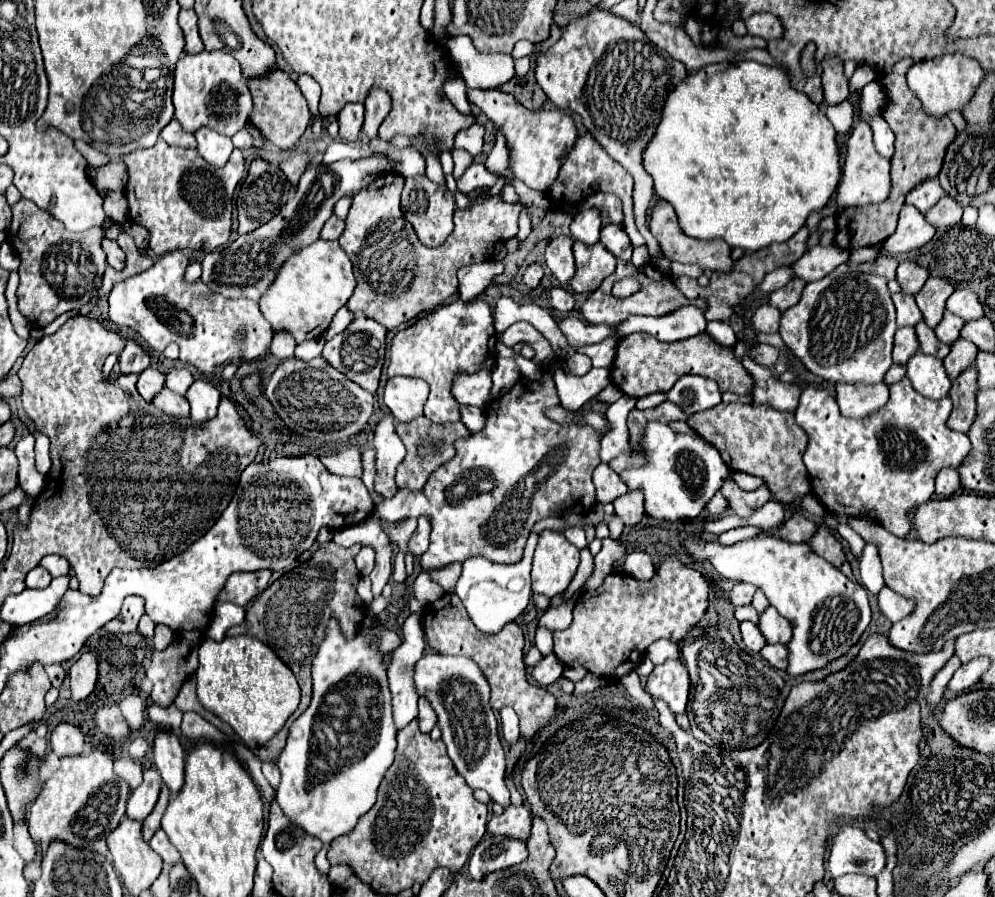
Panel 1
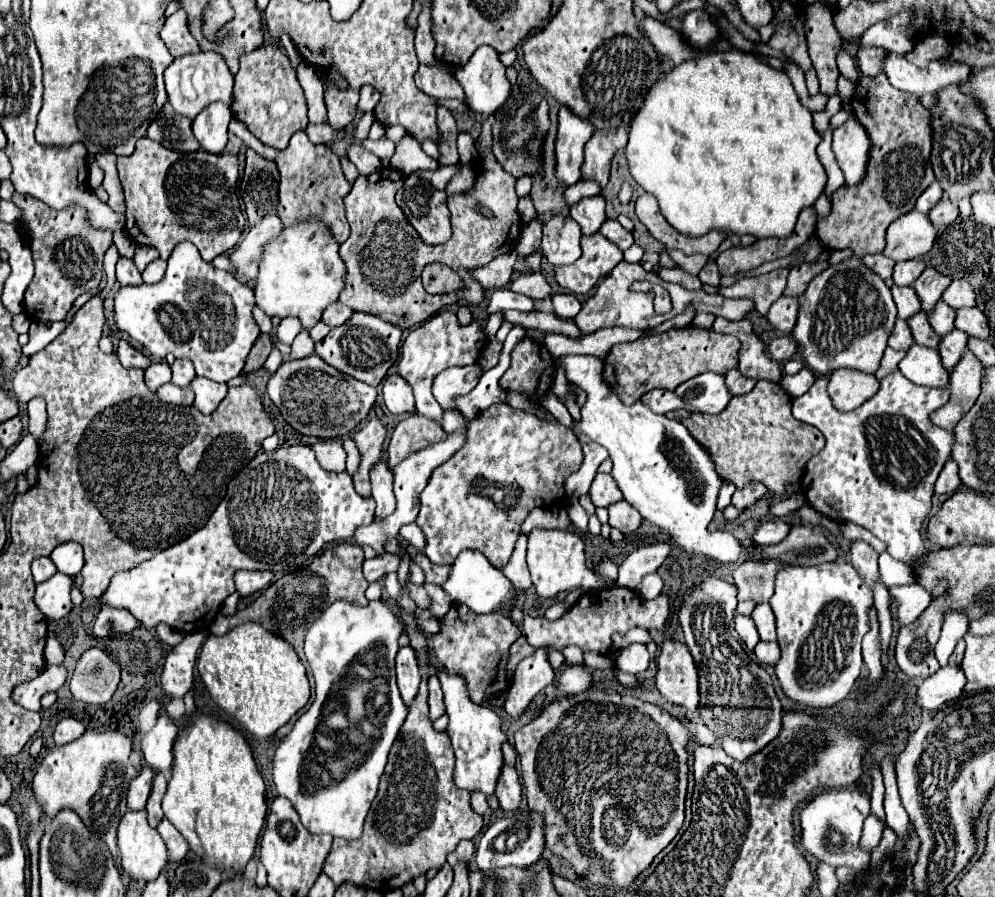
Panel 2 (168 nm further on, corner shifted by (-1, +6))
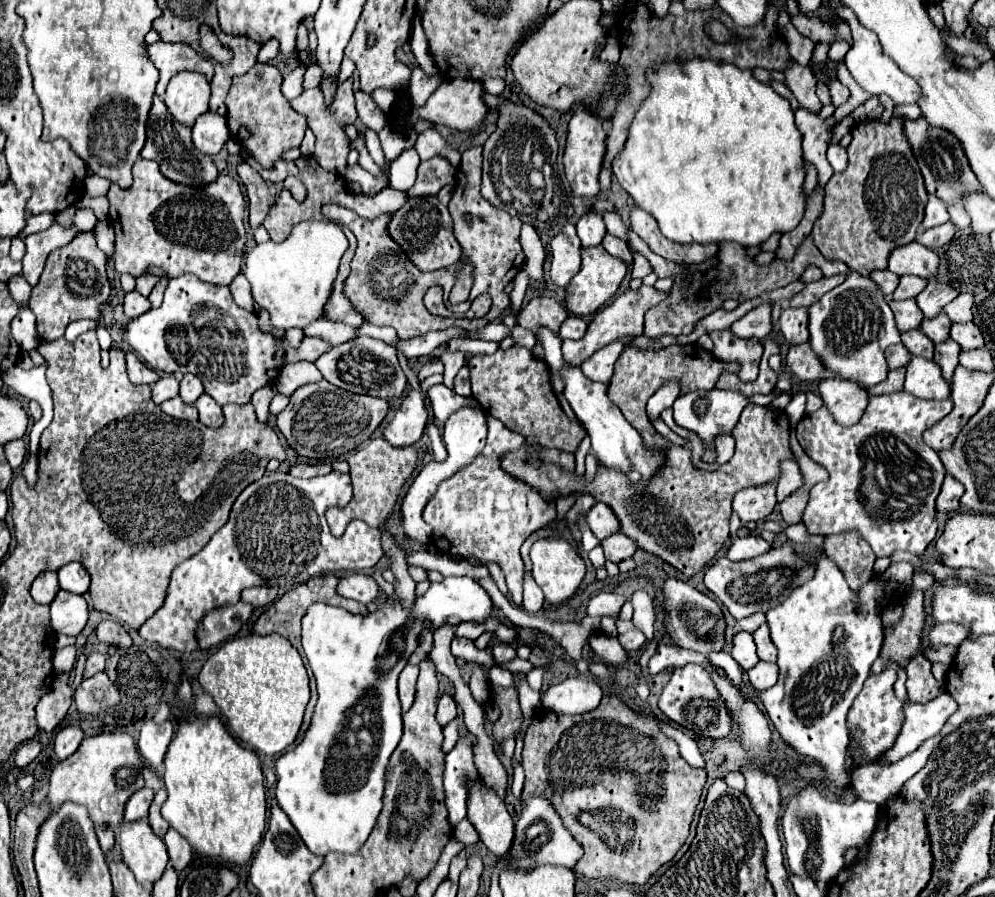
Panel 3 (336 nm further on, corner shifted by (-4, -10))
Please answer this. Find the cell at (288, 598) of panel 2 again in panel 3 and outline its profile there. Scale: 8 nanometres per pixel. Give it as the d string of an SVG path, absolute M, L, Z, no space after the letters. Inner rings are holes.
M325 574L325 576L317 576L305 584L299 584L297 588L285 592L275 604L271 604L261 616L259 620L255 622L253 626L253 634L281 634L283 638L287 638L299 652L301 652L301 616L305 616L307 608L315 602L325 602L325 604L331 604L331 606L341 606L353 614L369 614L367 606L357 602L357 600L349 600L349 598L343 598L337 594L337 584L339 584L339 578L335 574Z

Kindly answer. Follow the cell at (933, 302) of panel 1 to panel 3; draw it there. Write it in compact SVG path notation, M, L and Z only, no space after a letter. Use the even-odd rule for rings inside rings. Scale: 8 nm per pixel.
M929 280L925 290L915 298L925 318L935 318L945 304L949 304L959 292L947 284L941 284L937 280Z

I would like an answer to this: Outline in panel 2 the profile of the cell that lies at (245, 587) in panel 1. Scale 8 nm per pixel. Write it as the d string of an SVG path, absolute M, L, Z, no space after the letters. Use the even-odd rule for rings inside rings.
M250 570L236 572L236 590L240 596L250 596L254 592L266 590L272 578L274 578L272 572L250 572Z

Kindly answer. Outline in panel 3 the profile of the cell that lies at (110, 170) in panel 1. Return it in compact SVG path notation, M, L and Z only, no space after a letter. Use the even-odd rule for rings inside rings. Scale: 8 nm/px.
M97 174L85 178L85 192L89 196L103 196L103 194L107 194L107 190L109 190L109 180L105 180Z

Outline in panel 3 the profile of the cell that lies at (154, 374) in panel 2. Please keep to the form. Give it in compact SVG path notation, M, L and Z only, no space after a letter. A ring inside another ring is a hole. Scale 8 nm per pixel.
M163 376L159 382L153 384L153 402L163 404L165 400L171 400L179 396L179 382L175 376Z

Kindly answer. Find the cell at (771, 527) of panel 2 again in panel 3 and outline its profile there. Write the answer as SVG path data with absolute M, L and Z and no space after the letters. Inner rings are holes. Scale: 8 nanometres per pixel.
M745 536L745 538L737 538L731 544L727 558L729 560L751 560L753 556L761 556L769 550L771 550L771 544L763 540L761 536Z

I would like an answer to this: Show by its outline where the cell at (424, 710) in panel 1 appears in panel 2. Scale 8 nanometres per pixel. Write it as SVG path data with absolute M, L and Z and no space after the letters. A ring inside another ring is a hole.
M436 674L430 676L428 684L430 684L430 698L428 698L428 704L430 704L430 720L436 720L436 718L440 718L440 716L446 712L444 694L442 694L440 680L438 680Z

